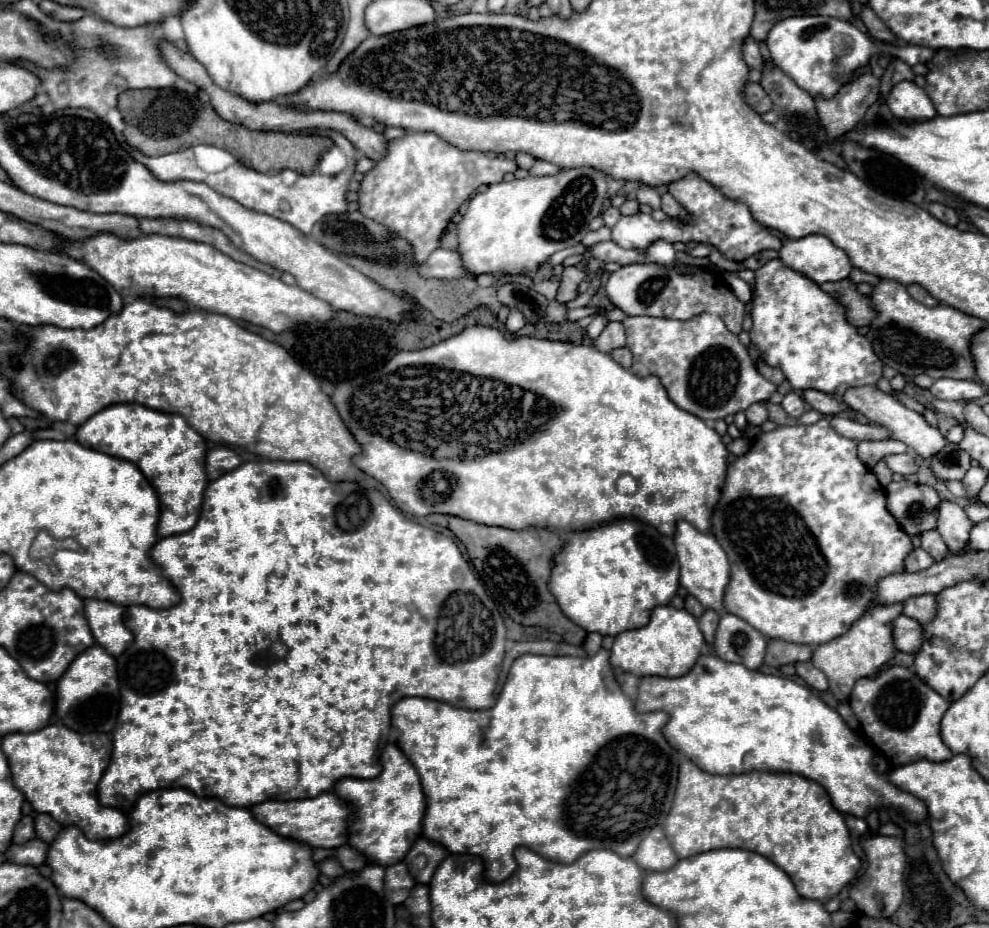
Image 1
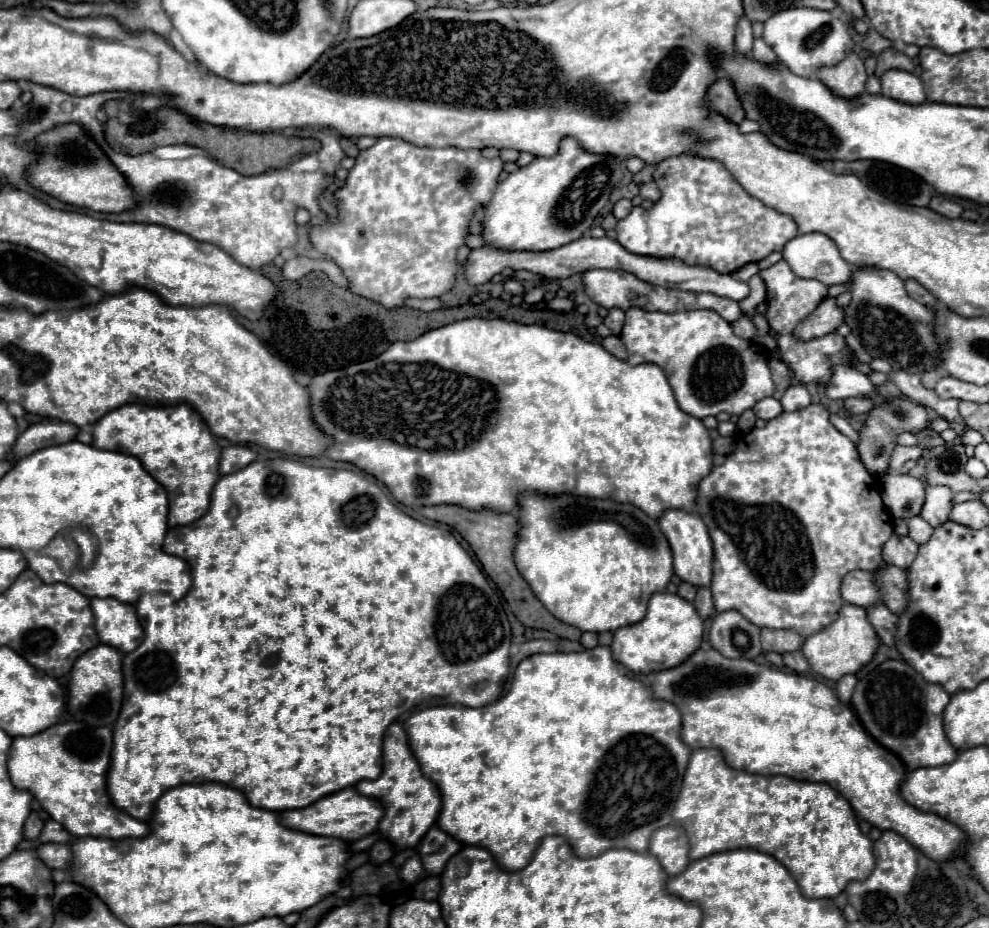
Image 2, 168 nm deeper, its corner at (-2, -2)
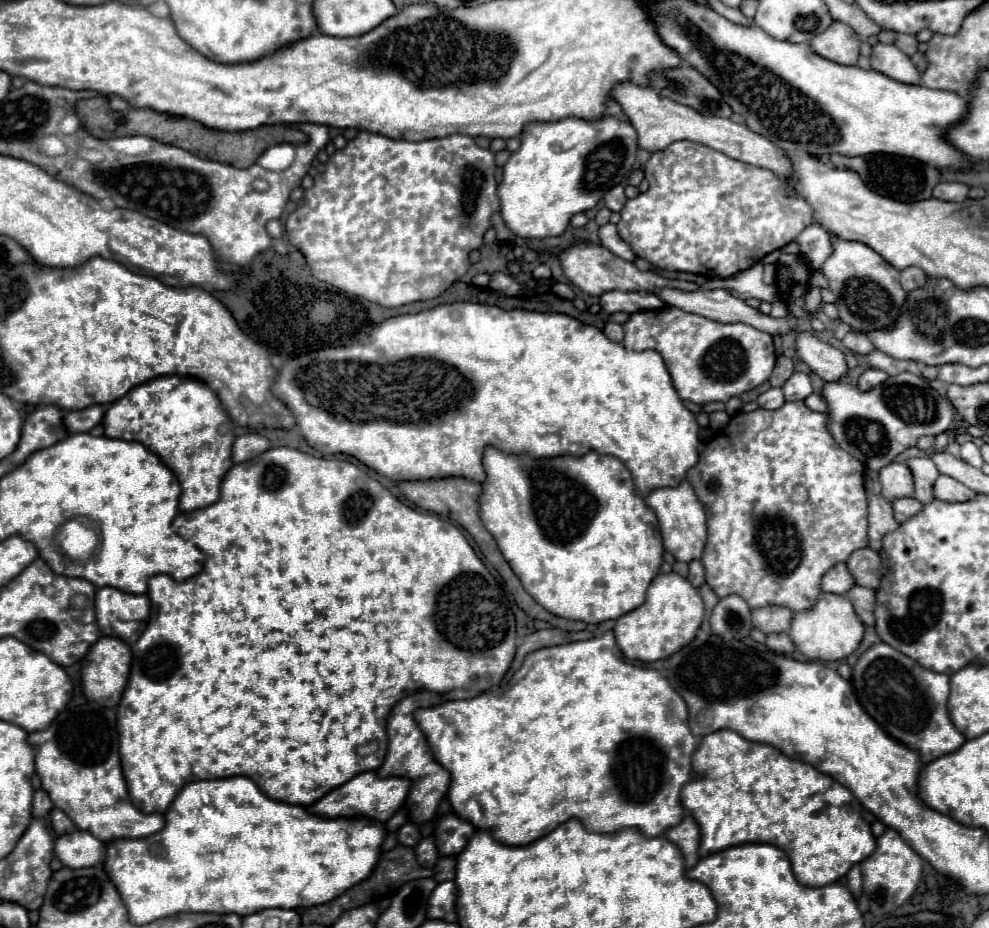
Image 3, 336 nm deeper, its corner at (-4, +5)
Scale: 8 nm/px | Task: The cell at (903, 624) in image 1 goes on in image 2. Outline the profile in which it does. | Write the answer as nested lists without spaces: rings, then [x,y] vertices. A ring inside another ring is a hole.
[[[885,604],[867,606],[865,612],[867,612],[867,620],[871,622],[879,640],[887,646],[895,646],[893,644],[893,632],[895,632],[895,626],[897,626],[897,614],[889,612],[889,608],[885,608]]]

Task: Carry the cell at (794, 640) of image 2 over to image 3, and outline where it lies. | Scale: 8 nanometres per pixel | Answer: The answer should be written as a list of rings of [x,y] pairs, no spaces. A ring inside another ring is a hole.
[[[761,607],[753,609],[753,625],[755,629],[761,629],[765,635],[771,633],[787,633],[791,627],[793,613],[785,607]]]

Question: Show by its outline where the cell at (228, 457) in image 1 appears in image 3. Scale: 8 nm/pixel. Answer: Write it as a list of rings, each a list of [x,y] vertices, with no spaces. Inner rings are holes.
[[[247,433],[235,439],[233,443],[233,463],[243,463],[249,461],[251,457],[257,457],[259,453],[267,451],[271,445],[263,435],[257,433]]]

